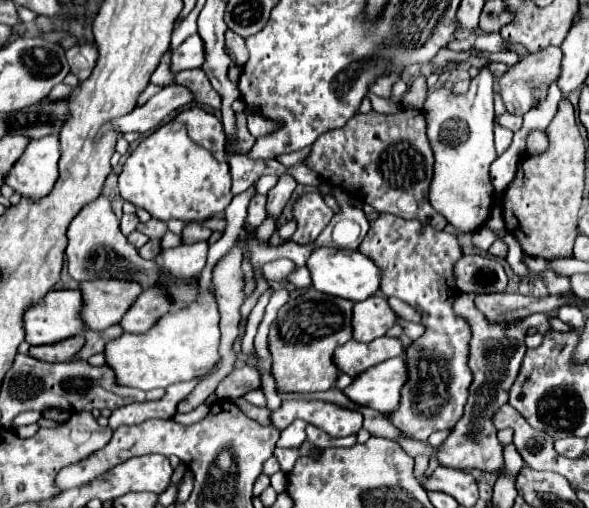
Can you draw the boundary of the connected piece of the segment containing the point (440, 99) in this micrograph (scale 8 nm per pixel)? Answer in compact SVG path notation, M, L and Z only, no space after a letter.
M485 67L471 81L465 95L435 89L423 103L427 139L435 153L435 177L431 181L429 201L461 233L479 231L493 205L493 185L489 179L489 165L497 159L493 147L493 84L494 77Z

